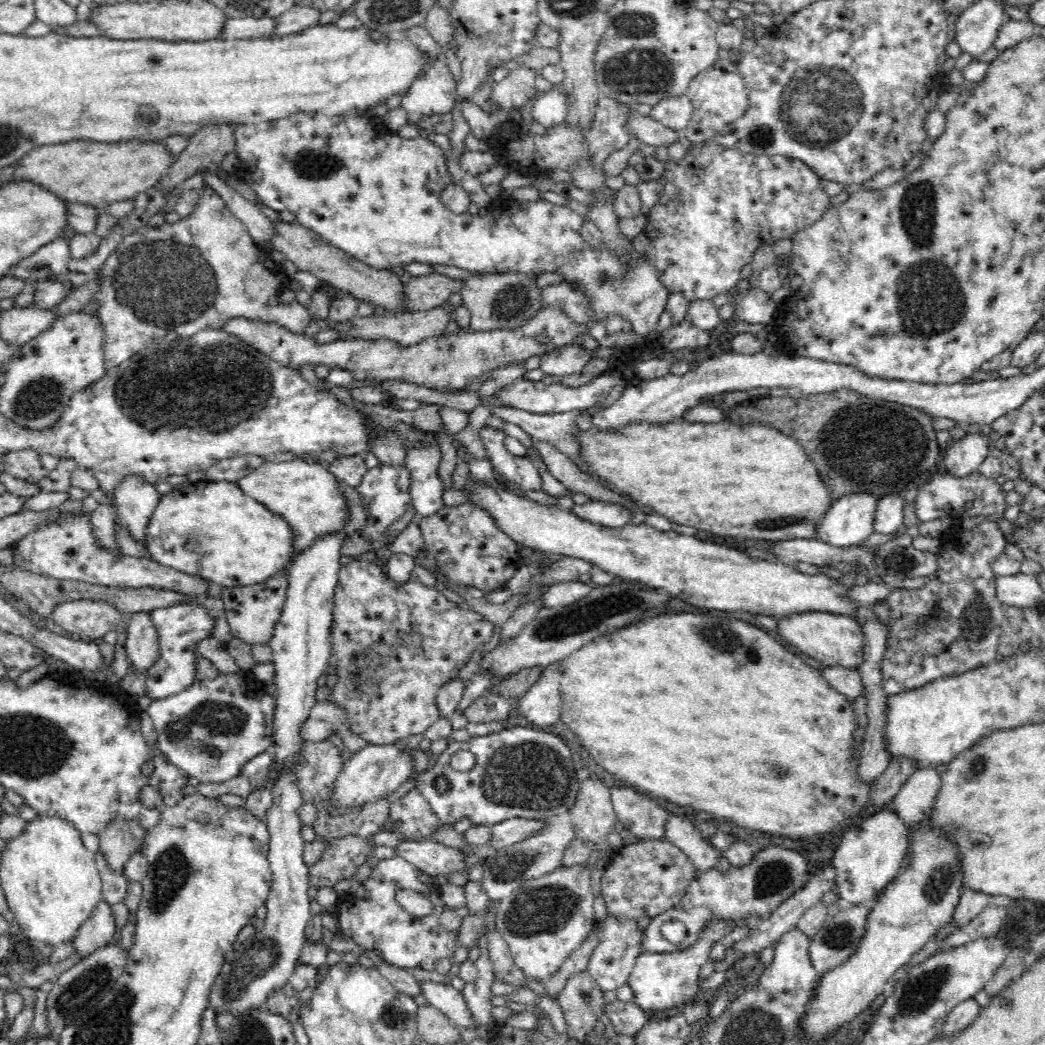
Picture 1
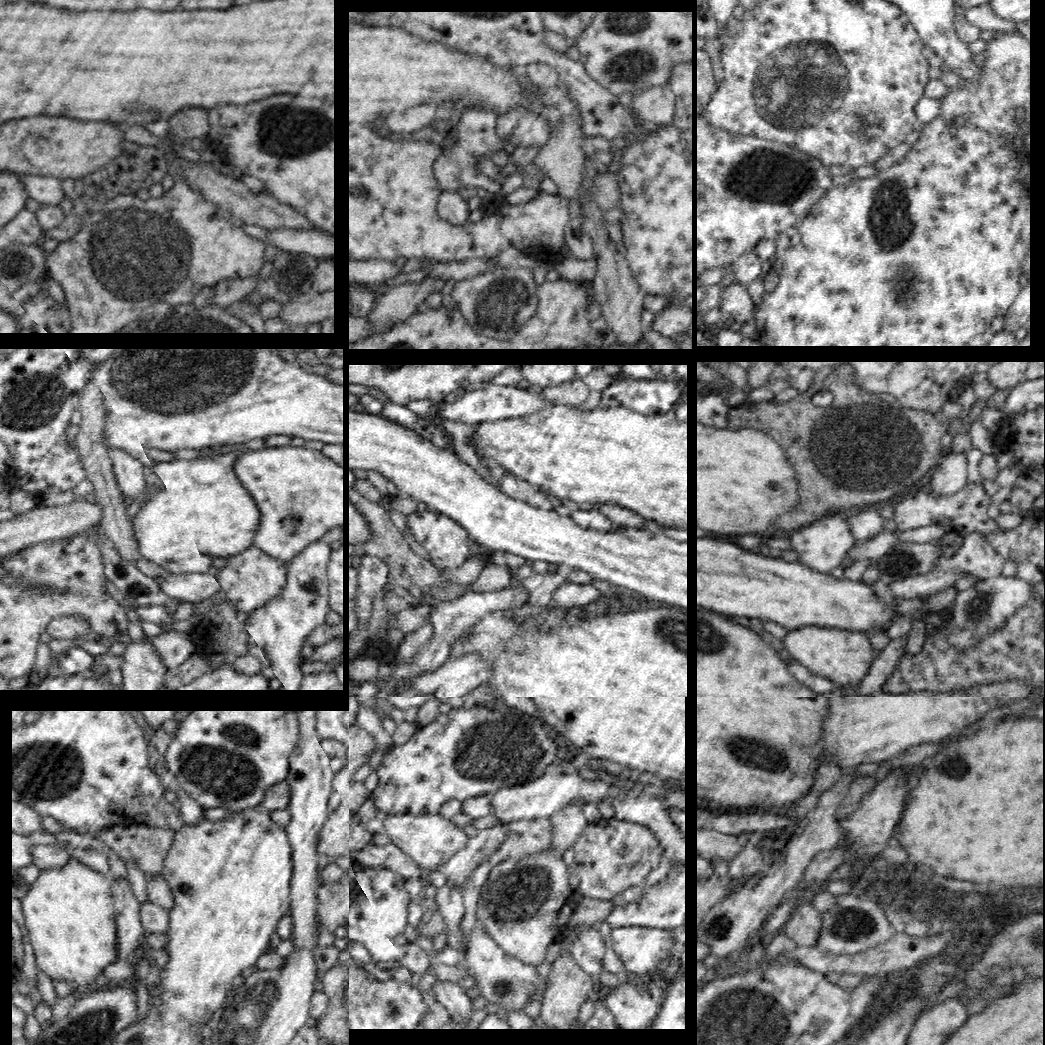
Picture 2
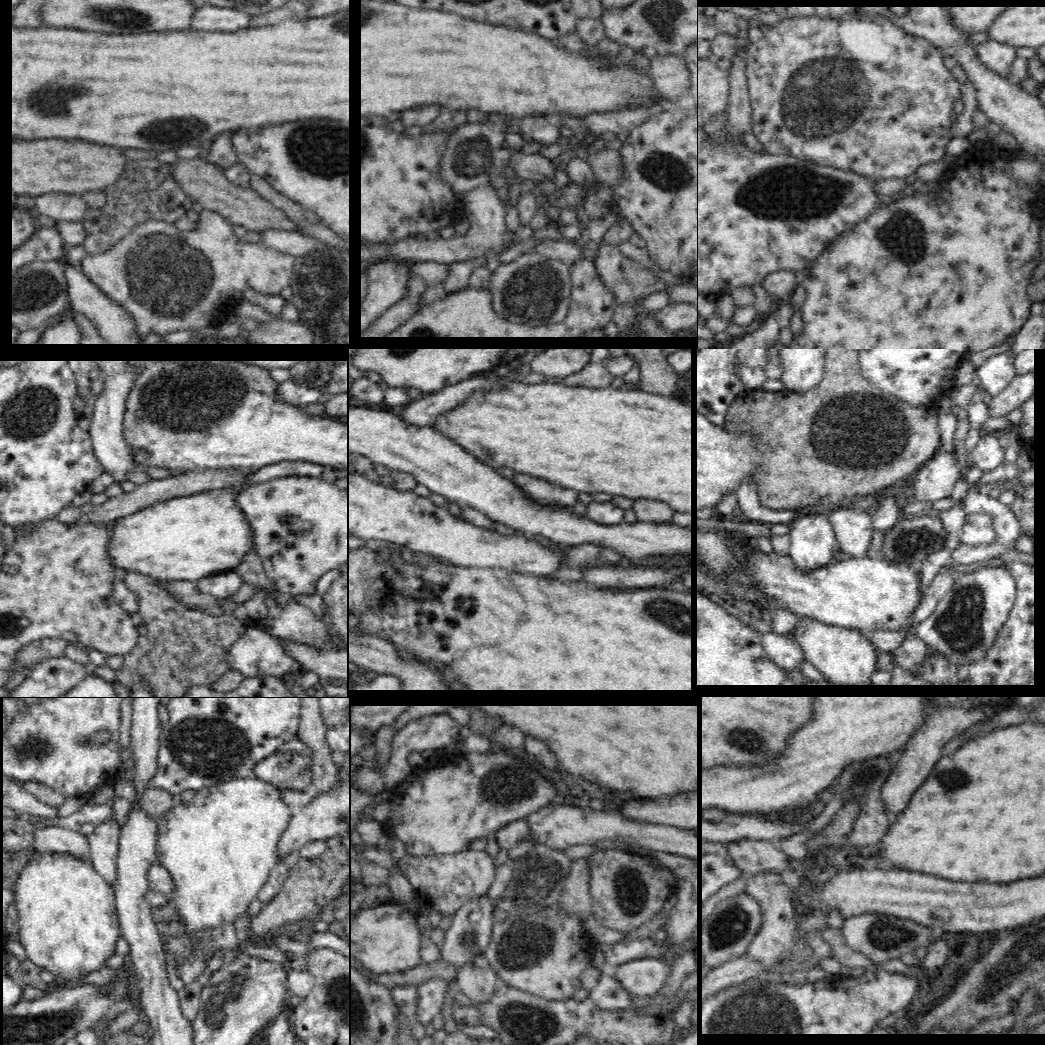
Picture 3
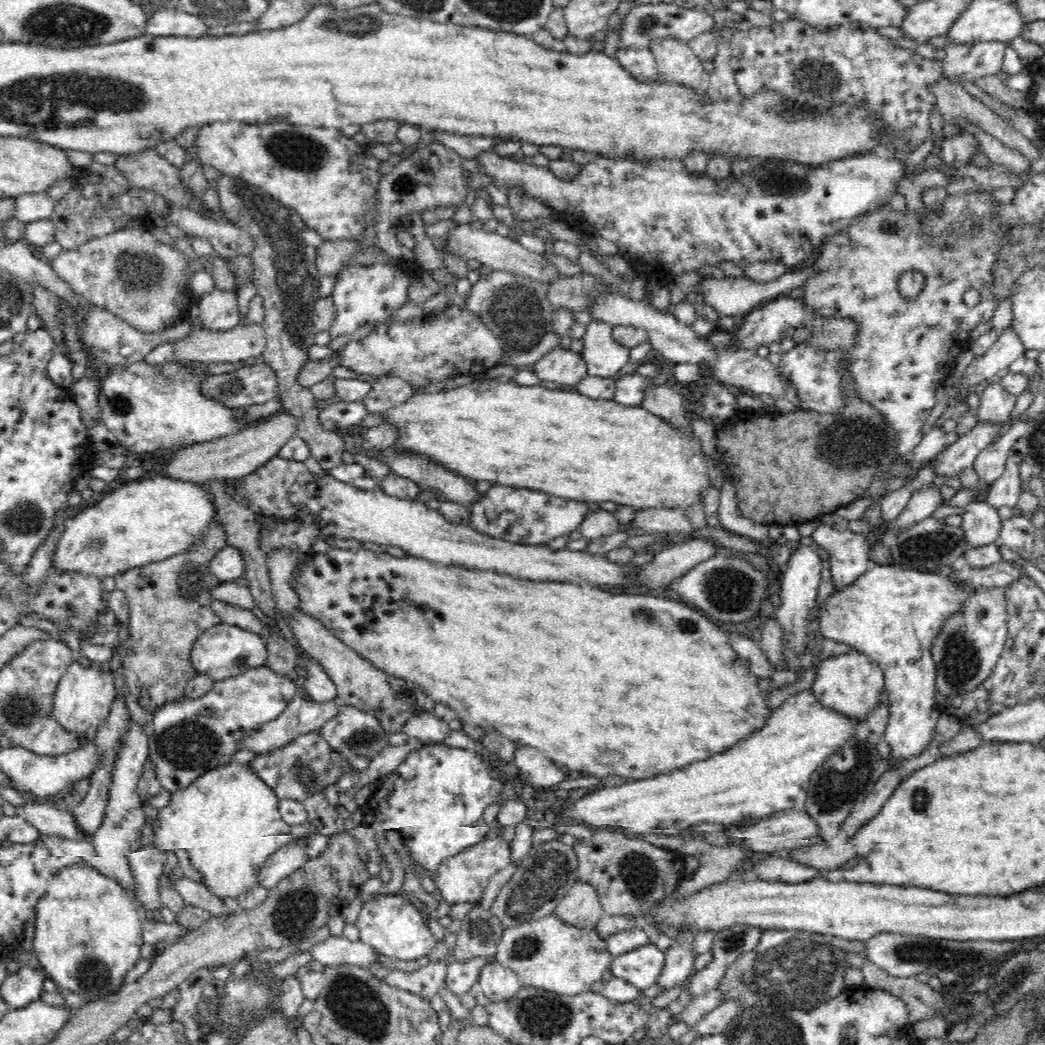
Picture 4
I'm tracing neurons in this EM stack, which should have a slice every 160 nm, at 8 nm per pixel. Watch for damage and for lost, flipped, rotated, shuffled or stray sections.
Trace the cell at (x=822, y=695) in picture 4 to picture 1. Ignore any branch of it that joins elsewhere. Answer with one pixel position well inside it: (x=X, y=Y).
(x=837, y=641)

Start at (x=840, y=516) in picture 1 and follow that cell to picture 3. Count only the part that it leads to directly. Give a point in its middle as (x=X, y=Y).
(x=812, y=539)

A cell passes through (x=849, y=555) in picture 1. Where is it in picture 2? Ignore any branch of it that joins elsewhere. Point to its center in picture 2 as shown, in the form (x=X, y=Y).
(x=873, y=549)

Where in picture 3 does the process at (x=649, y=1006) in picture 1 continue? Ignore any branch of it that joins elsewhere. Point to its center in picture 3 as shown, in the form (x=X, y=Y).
(x=641, y=977)

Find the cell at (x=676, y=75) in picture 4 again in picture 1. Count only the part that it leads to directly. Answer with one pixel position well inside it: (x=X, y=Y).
(x=720, y=97)

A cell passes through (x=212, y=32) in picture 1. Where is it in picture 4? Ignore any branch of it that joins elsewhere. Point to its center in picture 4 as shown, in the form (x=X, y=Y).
(x=34, y=5)

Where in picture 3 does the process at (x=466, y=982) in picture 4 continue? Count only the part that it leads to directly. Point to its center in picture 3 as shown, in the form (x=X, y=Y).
(x=430, y=995)

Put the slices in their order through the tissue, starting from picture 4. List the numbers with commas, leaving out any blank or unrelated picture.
4, 3, 2, 1

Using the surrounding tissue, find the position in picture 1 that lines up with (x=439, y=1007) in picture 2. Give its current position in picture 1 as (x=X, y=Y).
(x=457, y=1034)

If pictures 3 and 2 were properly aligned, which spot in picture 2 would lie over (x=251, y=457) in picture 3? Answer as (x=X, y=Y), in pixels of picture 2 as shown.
(x=240, y=427)

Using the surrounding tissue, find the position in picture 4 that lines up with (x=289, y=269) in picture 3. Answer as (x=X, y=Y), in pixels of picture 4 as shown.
(x=264, y=274)

